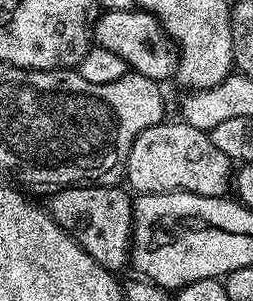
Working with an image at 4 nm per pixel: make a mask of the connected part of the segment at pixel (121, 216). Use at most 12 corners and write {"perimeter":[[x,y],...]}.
{"perimeter":[[70,185],[49,214],[110,271],[131,261],[134,198]]}

